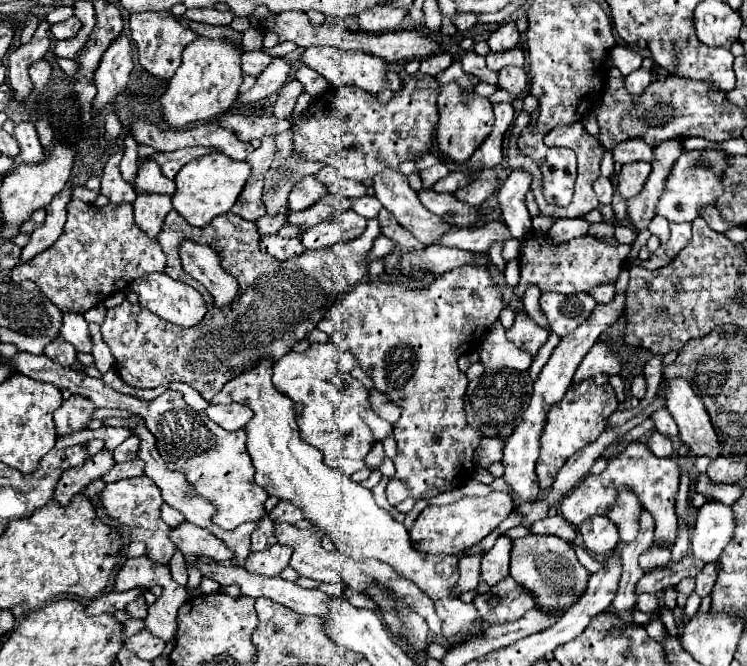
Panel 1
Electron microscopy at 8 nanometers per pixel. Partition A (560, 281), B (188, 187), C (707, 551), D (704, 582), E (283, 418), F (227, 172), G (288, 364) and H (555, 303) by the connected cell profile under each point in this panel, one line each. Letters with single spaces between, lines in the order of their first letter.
A
B F
C
D
E
G
H

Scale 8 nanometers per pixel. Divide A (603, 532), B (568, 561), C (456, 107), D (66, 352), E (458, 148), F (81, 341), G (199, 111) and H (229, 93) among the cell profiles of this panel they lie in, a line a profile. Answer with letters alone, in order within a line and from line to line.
A
B
C E
D
F
G H

